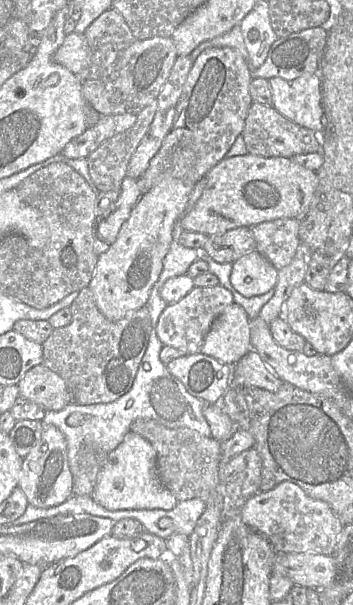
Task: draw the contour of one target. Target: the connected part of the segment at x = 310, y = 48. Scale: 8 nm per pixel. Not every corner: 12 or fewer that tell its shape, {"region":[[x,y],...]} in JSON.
{"region":[[321,26],[279,37],[252,79],[318,72]]}

